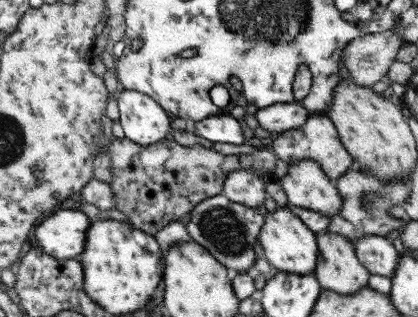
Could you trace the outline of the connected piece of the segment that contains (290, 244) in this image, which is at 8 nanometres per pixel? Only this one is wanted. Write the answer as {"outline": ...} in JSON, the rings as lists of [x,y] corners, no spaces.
{"outline":[[[272,205],[267,207],[264,210],[263,224],[256,238],[270,268],[275,271],[288,272],[288,274],[300,274],[300,276],[313,274],[316,260],[319,258],[315,233],[308,230],[308,227],[304,226],[304,223],[288,207]]]}

